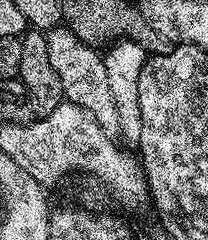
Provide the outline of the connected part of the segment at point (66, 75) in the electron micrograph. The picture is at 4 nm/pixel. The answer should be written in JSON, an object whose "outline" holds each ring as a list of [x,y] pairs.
{"outline":[[[56,27],[46,30],[47,46],[49,47],[49,63],[53,71],[57,71],[57,79],[61,79],[61,87],[66,100],[77,107],[89,111],[95,122],[109,134],[119,132],[117,107],[113,107],[113,94],[109,87],[109,74],[105,72],[100,50],[93,45],[87,45],[73,31],[66,27]]]}

